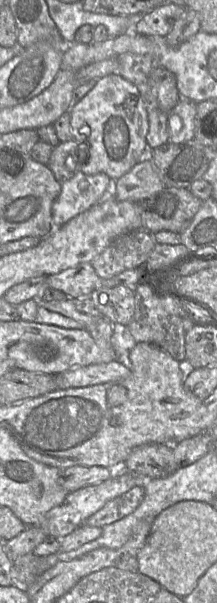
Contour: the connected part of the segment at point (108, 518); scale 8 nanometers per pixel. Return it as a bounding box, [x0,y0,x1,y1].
[85,483,144,527]

